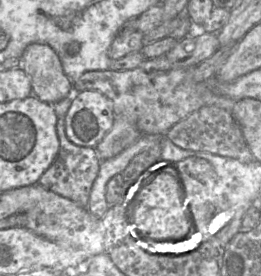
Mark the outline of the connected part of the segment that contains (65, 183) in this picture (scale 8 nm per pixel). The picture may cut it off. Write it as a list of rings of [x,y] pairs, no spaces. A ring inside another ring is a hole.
[[[62,118],[57,120],[56,131],[60,142],[59,152],[52,165],[39,179],[39,184],[45,189],[88,209],[90,192],[98,176],[102,159],[96,149],[77,146],[67,138],[65,120]]]

